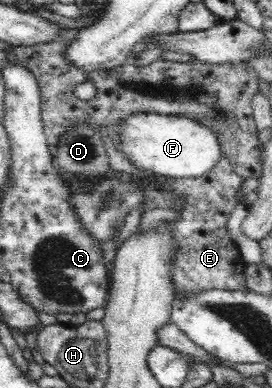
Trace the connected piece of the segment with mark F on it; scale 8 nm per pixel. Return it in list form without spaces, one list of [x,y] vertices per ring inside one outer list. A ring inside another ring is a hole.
[[[129,115],[121,125],[120,139],[120,149],[131,163],[140,171],[151,171],[160,178],[196,179],[206,175],[224,157],[215,132],[183,115]]]

